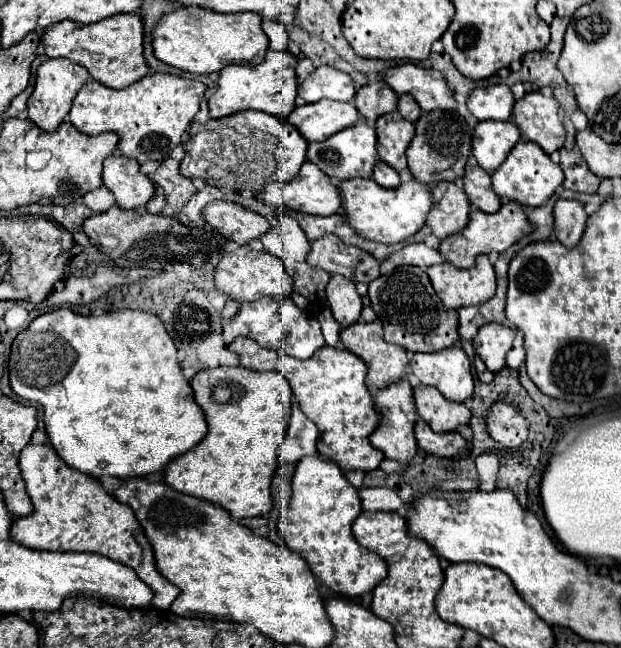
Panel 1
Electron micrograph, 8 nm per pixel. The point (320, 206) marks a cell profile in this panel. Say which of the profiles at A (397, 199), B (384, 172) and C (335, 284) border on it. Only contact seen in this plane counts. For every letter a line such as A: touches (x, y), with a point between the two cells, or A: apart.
A: touches (341, 196)
B: apart
C: apart

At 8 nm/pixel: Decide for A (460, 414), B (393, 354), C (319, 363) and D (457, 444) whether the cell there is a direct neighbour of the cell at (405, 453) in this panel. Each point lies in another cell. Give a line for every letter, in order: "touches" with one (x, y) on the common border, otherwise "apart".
A: touches (414, 403)
B: touches (390, 384)
C: touches (376, 428)
D: touches (414, 435)

